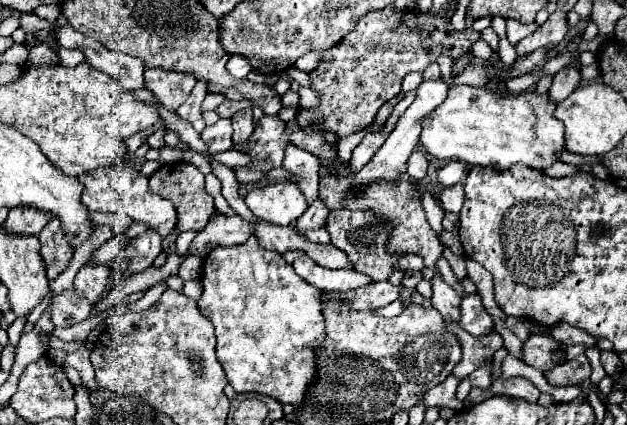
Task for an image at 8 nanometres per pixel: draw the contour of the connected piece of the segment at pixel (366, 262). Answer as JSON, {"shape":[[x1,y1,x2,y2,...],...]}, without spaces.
{"shape":[[334,210,330,211,330,216,326,220,326,229,330,234,330,244,346,252,348,262,356,272,362,272,372,278,372,282,382,282,388,280,390,274,396,270,398,260,404,254,388,254,386,244,390,238,390,232,396,224,380,218,372,210]]}

